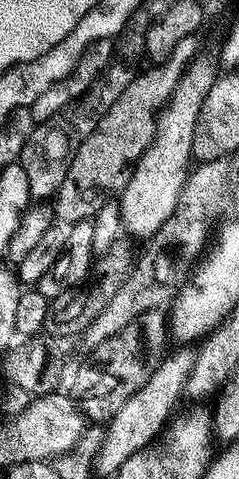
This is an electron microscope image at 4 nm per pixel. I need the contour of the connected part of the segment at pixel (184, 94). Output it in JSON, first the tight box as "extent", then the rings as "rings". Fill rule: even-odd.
{"extent":[119,54,218,242],"rings":[[[207,54],[191,61],[179,86],[168,102],[163,112],[159,113],[156,122],[156,137],[152,145],[142,154],[142,158],[132,169],[130,182],[119,193],[120,227],[125,233],[137,236],[141,242],[151,240],[152,236],[174,214],[180,201],[180,195],[188,183],[190,169],[188,163],[193,163],[191,144],[194,142],[194,128],[198,122],[199,112],[212,86],[218,79],[218,64]]]}

